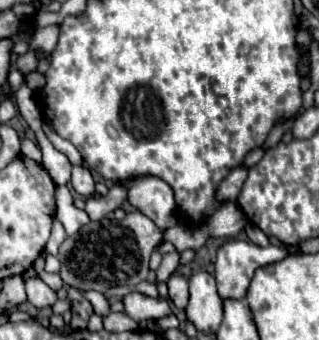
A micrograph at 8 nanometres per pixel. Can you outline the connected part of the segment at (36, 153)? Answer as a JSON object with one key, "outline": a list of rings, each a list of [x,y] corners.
{"outline":[[[24,138],[24,140],[22,140],[22,154],[41,164],[42,150],[40,150],[40,146],[38,146],[36,142],[32,142],[30,138]]]}

